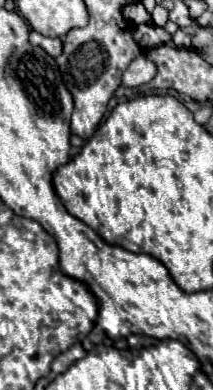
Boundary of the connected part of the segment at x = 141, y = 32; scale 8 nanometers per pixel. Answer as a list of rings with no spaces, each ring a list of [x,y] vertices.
[[[151,22],[137,26],[135,32],[133,32],[133,38],[145,50],[151,50],[151,48],[157,48],[161,44],[169,44],[171,42],[171,36],[165,32],[165,28],[159,28],[159,26],[151,24]]]

